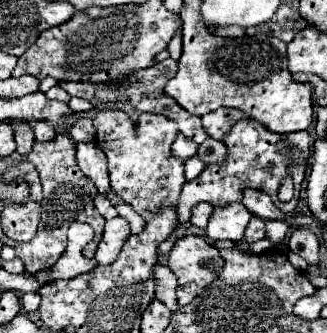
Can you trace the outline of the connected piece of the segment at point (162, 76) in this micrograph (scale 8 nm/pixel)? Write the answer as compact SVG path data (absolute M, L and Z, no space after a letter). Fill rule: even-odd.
M169 57L169 59L161 61L161 63L157 63L155 67L147 67L147 69L139 69L139 71L131 73L129 79L127 79L129 101L131 101L131 105L133 105L137 111L141 111L141 113L157 113L157 115L165 115L167 119L173 119L173 121L179 125L179 131L181 131L185 137L189 137L189 139L193 139L197 145L201 145L205 139L209 139L209 135L205 133L205 129L203 129L203 125L201 125L201 117L187 113L181 105L177 105L169 95L163 93L165 83L175 75L175 71L177 71L177 63Z

